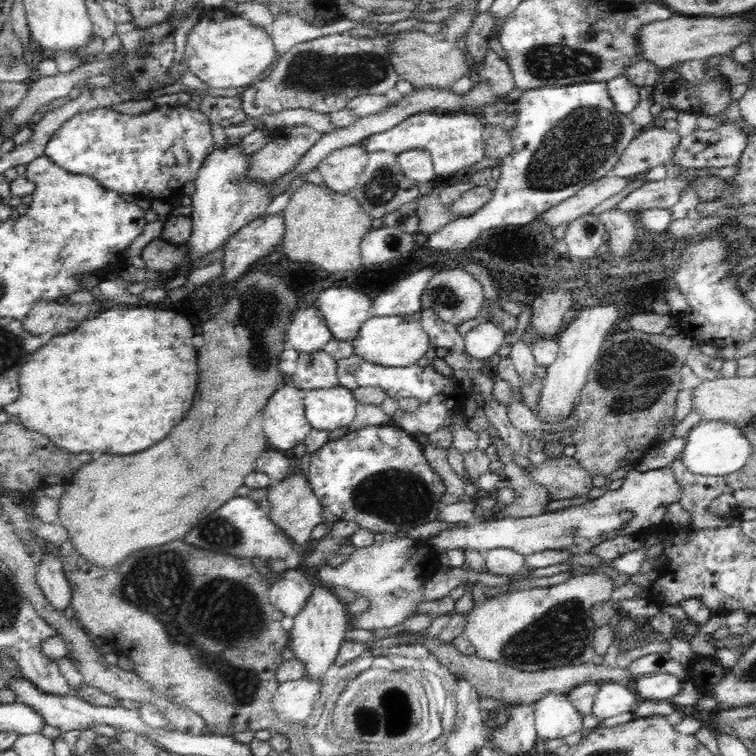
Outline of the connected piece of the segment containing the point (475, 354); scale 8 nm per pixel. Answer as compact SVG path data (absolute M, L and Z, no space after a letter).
M495 320L478 324L464 335L466 354L476 359L488 359L506 342L505 333Z

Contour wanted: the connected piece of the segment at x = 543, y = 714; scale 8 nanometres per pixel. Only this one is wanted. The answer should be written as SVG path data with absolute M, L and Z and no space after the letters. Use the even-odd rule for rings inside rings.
M547 693L532 704L537 737L564 738L580 731L582 716L563 693Z

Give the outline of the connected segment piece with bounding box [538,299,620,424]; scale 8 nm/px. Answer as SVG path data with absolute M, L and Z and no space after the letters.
M610 299L590 308L580 307L574 320L570 322L570 326L558 333L556 337L559 342L559 353L556 360L547 367L547 375L544 376L544 388L540 395L542 410L538 416L539 420L558 424L574 414L574 411L570 409L576 408L579 392L587 380L589 368L599 356L605 339L616 331L616 323L620 320L619 312L618 302Z

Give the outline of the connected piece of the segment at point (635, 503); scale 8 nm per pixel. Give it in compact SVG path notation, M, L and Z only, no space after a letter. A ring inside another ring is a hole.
M669 465L665 468L648 470L648 472L638 472L634 468L625 475L623 480L624 484L619 490L609 490L601 498L590 499L584 504L578 504L578 506L546 512L539 516L508 517L502 520L473 522L472 524L465 524L462 528L446 529L444 532L425 540L426 547L428 552L438 556L446 550L478 551L480 553L491 551L494 548L509 548L524 556L543 550L568 551L572 555L582 555L586 552L590 553L592 548L597 548L605 540L612 540L628 533L638 533L641 529L652 527L652 524L663 523L663 516L669 504L679 502L679 498L682 498L682 485L676 483L676 477L674 477L674 472ZM626 511L632 512L632 518L621 520L620 514Z

